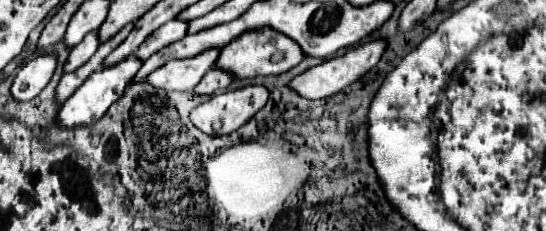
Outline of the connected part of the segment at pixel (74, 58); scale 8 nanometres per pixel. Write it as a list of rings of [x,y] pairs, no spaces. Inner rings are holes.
[[[91,31],[79,45],[75,45],[63,65],[63,73],[71,73],[75,69],[79,69],[99,47],[99,39],[97,39],[97,31]]]

